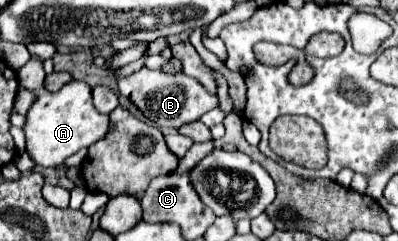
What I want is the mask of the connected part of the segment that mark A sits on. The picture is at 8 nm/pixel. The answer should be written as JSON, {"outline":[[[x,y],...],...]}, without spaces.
{"outline":[[[30,58],[20,70],[18,70],[20,84],[36,94],[36,102],[32,104],[28,112],[28,120],[24,126],[26,144],[32,160],[40,166],[60,166],[68,156],[76,154],[80,148],[88,148],[102,140],[108,134],[108,114],[100,114],[92,104],[92,92],[90,86],[82,80],[72,80],[66,84],[60,92],[48,92],[44,90],[44,70],[42,60]]]}

